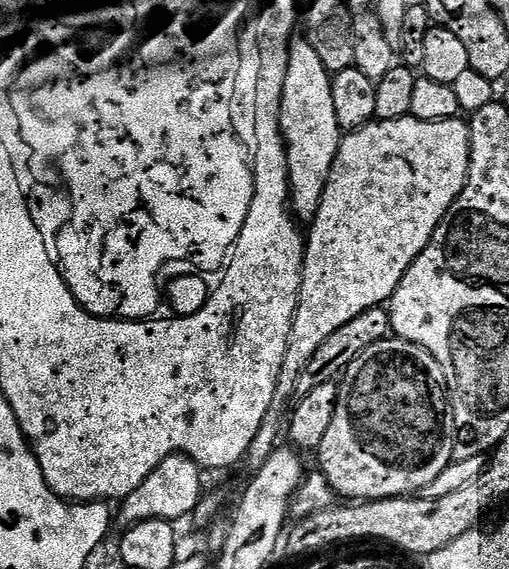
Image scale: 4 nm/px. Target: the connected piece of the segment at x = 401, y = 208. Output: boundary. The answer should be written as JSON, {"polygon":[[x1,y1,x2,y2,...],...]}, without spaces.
{"polygon":[[409,115,401,121,365,125,341,140,336,165,332,168,332,180,326,187,320,210,311,226,312,234,309,232,306,237,300,302,296,308,296,317,292,320,292,334,288,340,280,382,274,391,270,411,266,411,266,419,262,427,258,427,258,435,254,435,254,443,250,443,248,448,246,461,252,464,253,470,264,466,266,459,270,459,287,434,288,422,292,419,294,402,298,397,296,384,322,343,358,319,358,315,391,302,410,266,433,244,432,236,443,223,448,208,460,196,465,196,472,162,472,134,469,126,462,122,460,119,419,121]]}

